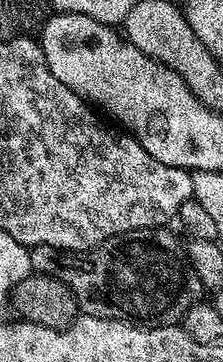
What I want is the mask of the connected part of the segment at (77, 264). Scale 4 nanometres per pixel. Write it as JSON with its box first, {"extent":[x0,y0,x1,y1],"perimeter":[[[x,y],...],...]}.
{"extent":[30,226,205,327],"perimeter":[[[166,226],[114,235],[88,251],[63,251],[53,245],[30,248],[31,269],[59,278],[73,290],[79,310],[102,319],[120,319],[153,327],[182,324],[185,313],[200,302],[205,288],[187,256],[184,240]]]}

